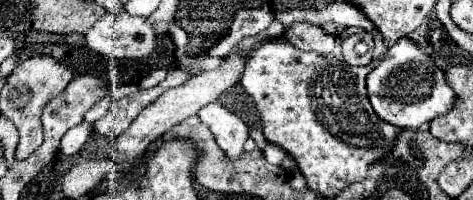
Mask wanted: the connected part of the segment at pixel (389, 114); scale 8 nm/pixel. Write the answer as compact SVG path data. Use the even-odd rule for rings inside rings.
M407 36L397 40L397 44L389 48L385 60L369 72L367 96L377 116L397 128L419 128L421 124L449 112L457 100L453 88L445 80L445 72L437 68L431 56Z

